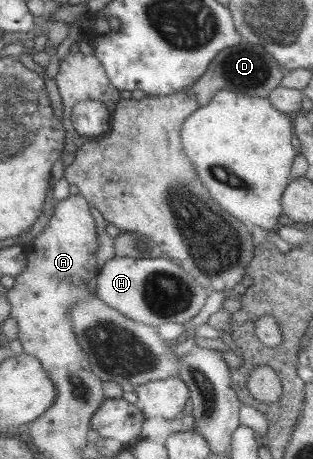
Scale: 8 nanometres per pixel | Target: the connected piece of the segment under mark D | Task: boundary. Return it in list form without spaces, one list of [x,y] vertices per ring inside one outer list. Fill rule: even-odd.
[[[243,41],[234,47],[227,47],[215,57],[215,65],[205,71],[205,75],[192,85],[192,91],[196,96],[200,107],[209,104],[209,101],[221,91],[229,89],[235,93],[244,94],[248,97],[269,98],[275,87],[281,85],[285,69],[273,59],[273,56],[257,45]]]

